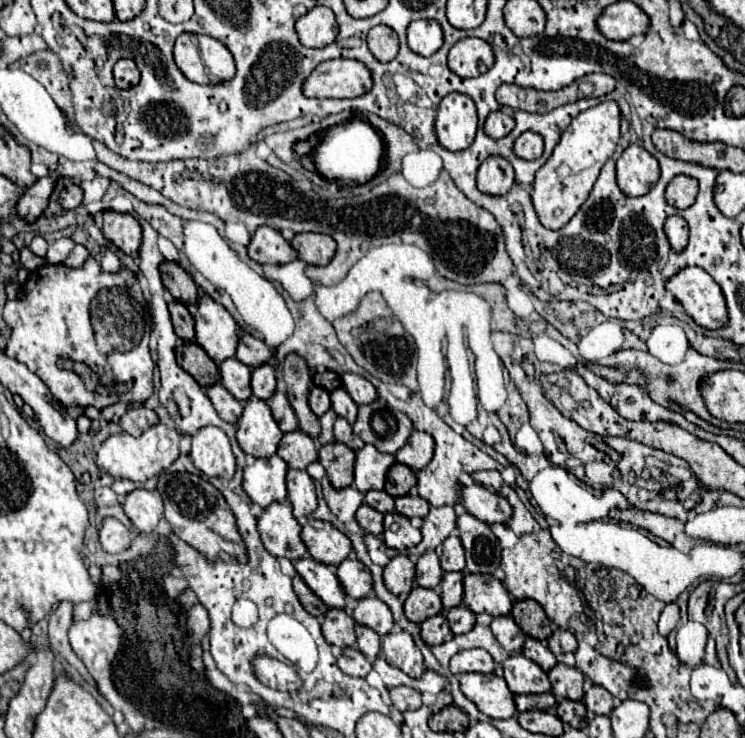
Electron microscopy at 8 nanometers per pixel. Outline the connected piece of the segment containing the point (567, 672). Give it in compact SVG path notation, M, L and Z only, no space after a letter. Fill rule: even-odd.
M557 663L549 671L549 681L551 681L553 695L557 697L557 701L561 701L561 699L581 701L581 697L583 697L583 673L579 673L577 667Z

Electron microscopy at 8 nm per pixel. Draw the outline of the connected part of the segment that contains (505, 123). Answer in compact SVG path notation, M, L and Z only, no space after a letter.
M493 111L487 121L485 121L485 133L493 139L499 139L499 137L505 137L513 131L515 127L515 119L511 115L507 115L505 111Z

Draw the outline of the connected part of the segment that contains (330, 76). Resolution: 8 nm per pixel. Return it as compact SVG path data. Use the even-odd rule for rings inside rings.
M355 59L323 61L305 81L307 97L361 97L371 89L371 71Z

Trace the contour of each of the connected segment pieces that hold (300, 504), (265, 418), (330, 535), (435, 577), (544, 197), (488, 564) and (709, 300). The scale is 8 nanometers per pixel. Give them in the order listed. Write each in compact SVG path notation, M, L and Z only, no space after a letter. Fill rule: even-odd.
M289 469L287 471L287 491L289 491L289 501L293 505L293 515L297 519L307 517L317 509L315 483L307 471Z
M251 397L237 421L237 441L241 449L253 457L271 457L277 453L281 437L283 431L271 417L269 405L263 399Z
M315 517L307 519L301 537L313 559L331 567L339 565L353 551L353 545L345 533L341 533L329 521L319 521Z
M435 551L423 553L423 557L417 561L415 569L417 569L417 575L415 575L417 585L429 587L429 589L435 589L441 585L443 569L441 569L441 563L439 563L439 557Z
M603 101L587 111L581 111L563 131L553 155L537 171L533 183L533 205L541 223L549 229L561 229L571 221L579 207L589 197L601 167L613 155L619 141L619 107L613 101Z
M465 513L457 519L459 537L465 549L465 573L495 573L501 565L501 545L491 527Z
M685 267L667 279L667 291L683 305L689 317L705 329L725 325L727 309L719 285L699 267Z

